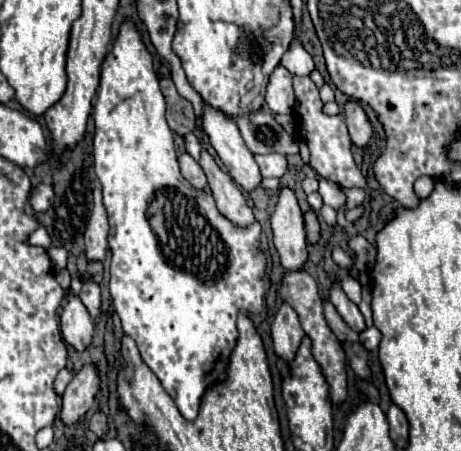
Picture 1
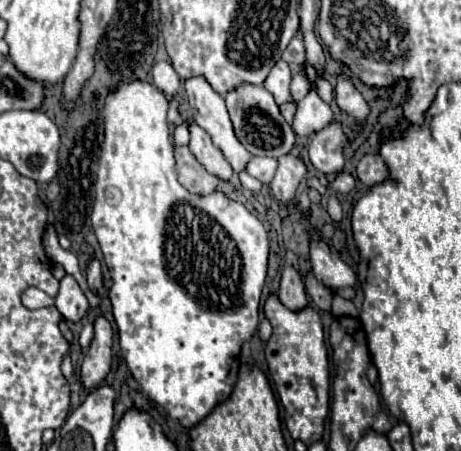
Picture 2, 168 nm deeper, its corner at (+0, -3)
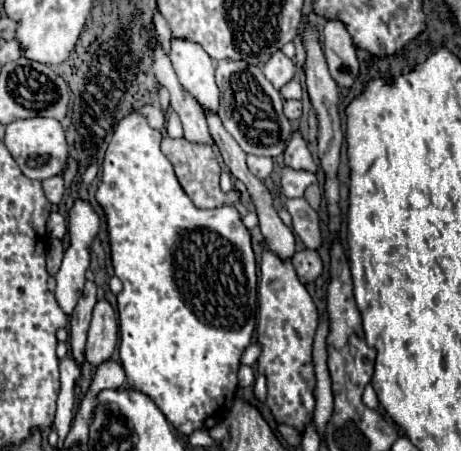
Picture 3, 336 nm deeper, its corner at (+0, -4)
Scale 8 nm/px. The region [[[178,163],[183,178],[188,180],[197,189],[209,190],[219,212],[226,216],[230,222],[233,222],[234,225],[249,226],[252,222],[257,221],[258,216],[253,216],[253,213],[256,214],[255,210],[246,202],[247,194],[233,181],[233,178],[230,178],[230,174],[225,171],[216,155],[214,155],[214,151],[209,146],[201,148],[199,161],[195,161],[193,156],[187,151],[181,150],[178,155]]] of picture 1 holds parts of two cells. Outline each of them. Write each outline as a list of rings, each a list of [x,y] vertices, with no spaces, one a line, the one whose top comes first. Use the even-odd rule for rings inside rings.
[[[209,146],[201,148],[198,163],[206,174],[209,191],[223,216],[237,226],[249,226],[257,221],[258,216],[253,216],[255,210],[246,202],[247,194],[230,178]]]
[[[181,150],[178,155],[178,163],[180,165],[180,172],[185,180],[188,180],[197,189],[209,190],[206,174],[191,154]]]

